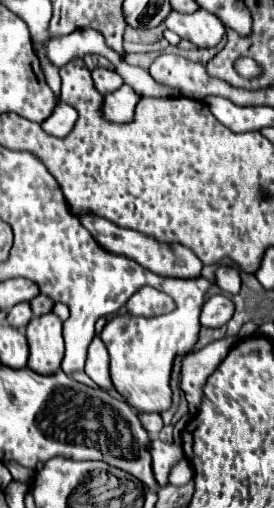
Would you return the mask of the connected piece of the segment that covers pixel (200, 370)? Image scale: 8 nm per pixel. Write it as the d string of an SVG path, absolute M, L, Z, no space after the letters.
M225 337L215 343L209 343L201 351L193 351L183 357L181 363L181 389L189 403L191 415L197 413L199 403L203 399L203 385L209 375L217 369L217 365L225 359L229 349L233 347L233 339Z

